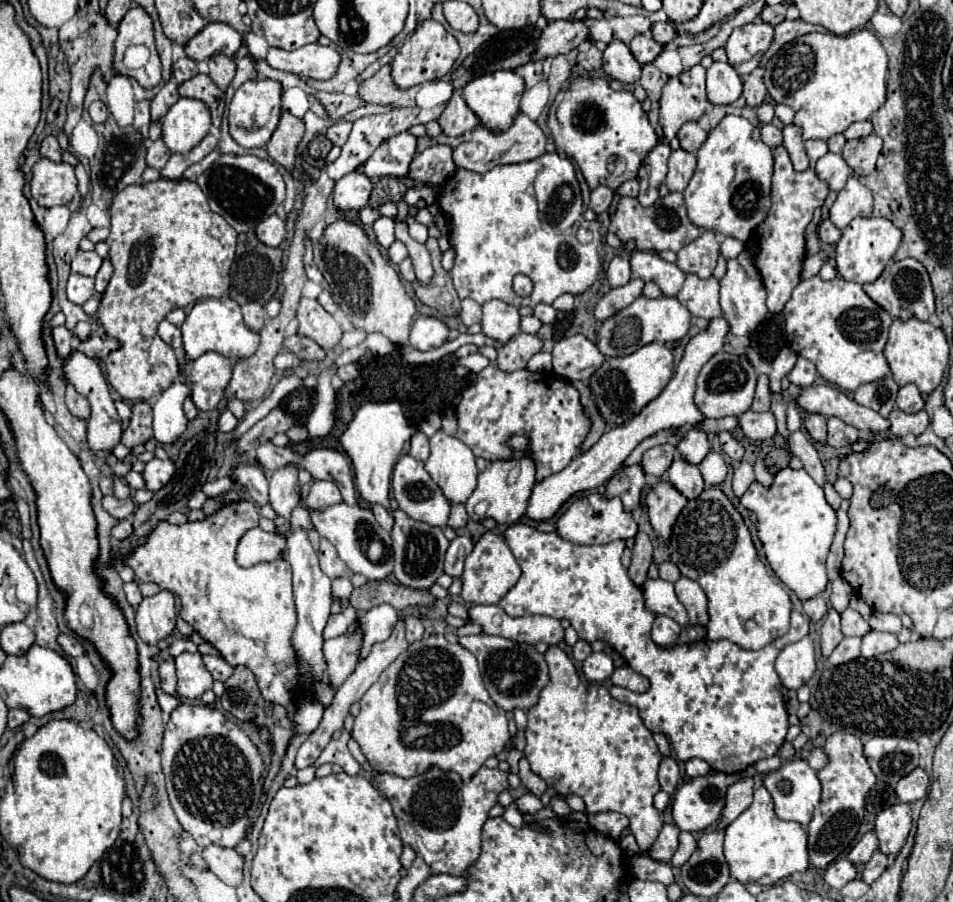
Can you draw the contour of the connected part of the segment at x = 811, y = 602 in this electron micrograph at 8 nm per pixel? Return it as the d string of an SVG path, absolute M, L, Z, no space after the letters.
M821 597L807 599L803 603L803 609L805 609L805 613L807 613L811 621L818 622L827 613L827 604Z

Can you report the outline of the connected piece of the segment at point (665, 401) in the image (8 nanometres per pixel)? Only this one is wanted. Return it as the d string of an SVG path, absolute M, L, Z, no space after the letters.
M715 317L709 321L709 327L703 329L701 333L697 333L687 345L685 345L685 353L683 359L677 365L677 371L673 375L673 379L669 381L669 385L663 389L663 393L659 397L655 397L637 417L633 417L629 423L625 423L625 427L613 427L611 431L607 431L599 443L595 443L589 451L585 451L583 455L575 457L563 471L559 471L557 475L551 475L549 479L541 481L541 521L551 519L559 507L573 495L579 491L587 491L587 489L595 489L599 485L603 485L619 467L621 463L627 459L627 455L647 437L663 431L663 429L673 429L673 427L681 427L685 423L701 423L701 419L705 419L701 415L701 411L697 411L697 405L693 403L693 395L695 395L695 379L701 371L701 367L715 355L719 353L729 335L729 323L723 317Z

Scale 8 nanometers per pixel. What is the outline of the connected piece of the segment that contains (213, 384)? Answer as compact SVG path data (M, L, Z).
M209 351L191 363L191 399L199 411L211 411L219 405L231 379L231 361Z

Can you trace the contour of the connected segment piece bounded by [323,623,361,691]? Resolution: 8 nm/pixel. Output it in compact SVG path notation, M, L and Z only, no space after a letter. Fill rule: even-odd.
M353 623L345 635L329 639L323 643L323 655L327 661L327 677L331 689L337 691L343 681L353 673L361 649L361 637L355 633L357 623Z

